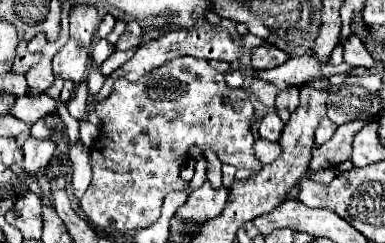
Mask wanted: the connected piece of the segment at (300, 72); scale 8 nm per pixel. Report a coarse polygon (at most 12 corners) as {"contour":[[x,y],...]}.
{"contour":[[308,56],[256,72],[278,88],[300,86],[316,74],[346,72],[350,66],[320,66]]}

